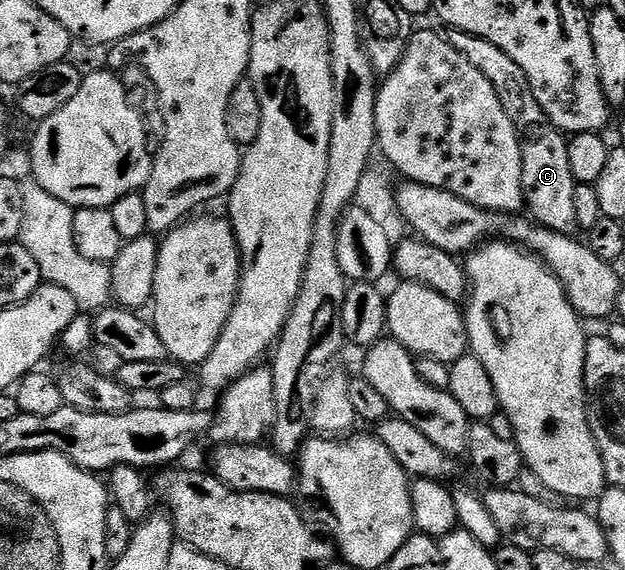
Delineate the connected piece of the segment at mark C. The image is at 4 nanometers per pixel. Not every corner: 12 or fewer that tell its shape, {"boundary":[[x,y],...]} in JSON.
{"boundary":[[484,38],[450,44],[492,82],[522,147],[533,223],[577,237],[568,140],[524,70]]}

